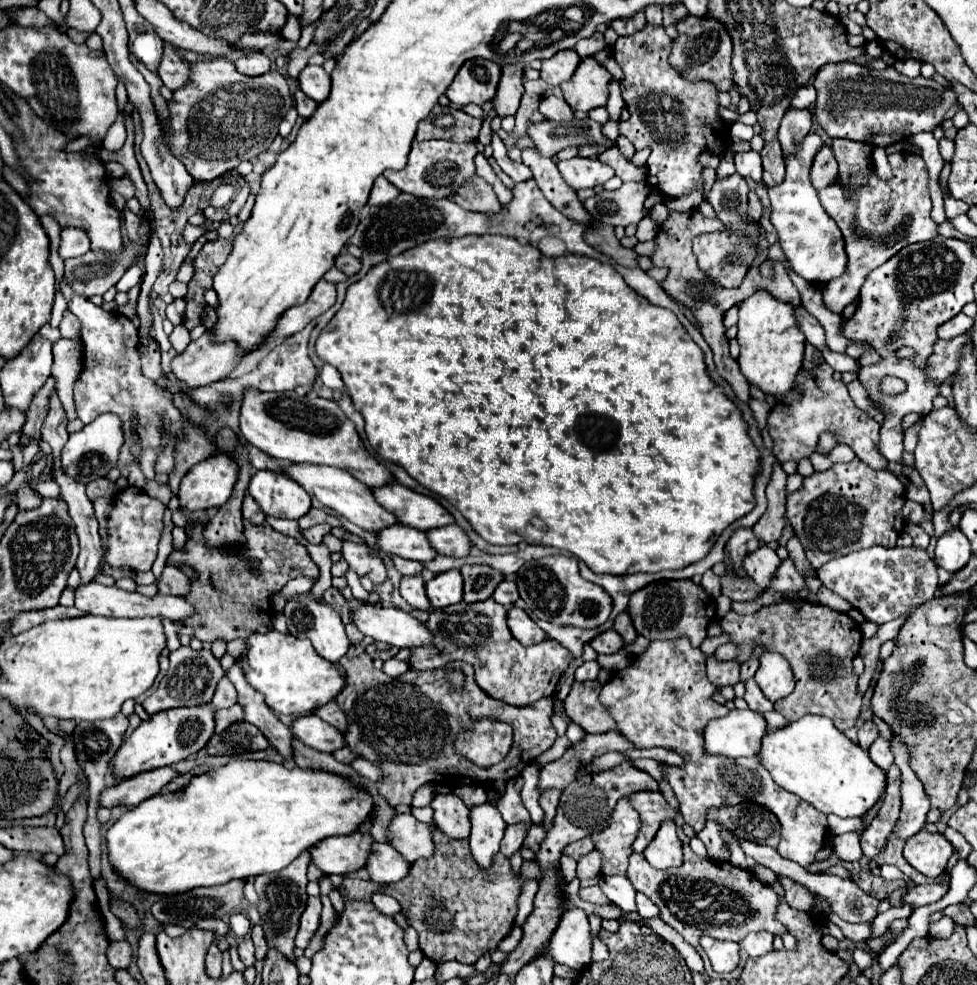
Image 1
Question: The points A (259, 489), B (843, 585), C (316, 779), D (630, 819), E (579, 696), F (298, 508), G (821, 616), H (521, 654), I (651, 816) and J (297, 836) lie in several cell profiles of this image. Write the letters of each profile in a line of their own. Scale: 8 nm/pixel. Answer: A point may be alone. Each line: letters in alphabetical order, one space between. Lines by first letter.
A F
B
C J
D
E
G
H
I

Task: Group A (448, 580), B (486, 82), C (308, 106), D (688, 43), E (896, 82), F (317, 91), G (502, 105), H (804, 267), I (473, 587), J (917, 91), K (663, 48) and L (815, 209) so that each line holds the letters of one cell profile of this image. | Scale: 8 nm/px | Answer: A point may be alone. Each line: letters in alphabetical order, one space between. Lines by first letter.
A
B
C
D
E J
F
G
H L
I
K

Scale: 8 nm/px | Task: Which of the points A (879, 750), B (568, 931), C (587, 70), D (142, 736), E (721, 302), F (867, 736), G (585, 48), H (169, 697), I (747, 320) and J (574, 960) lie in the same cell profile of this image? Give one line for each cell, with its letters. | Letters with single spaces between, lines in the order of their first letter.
A
B J
C
D
E
F
G
H
I

